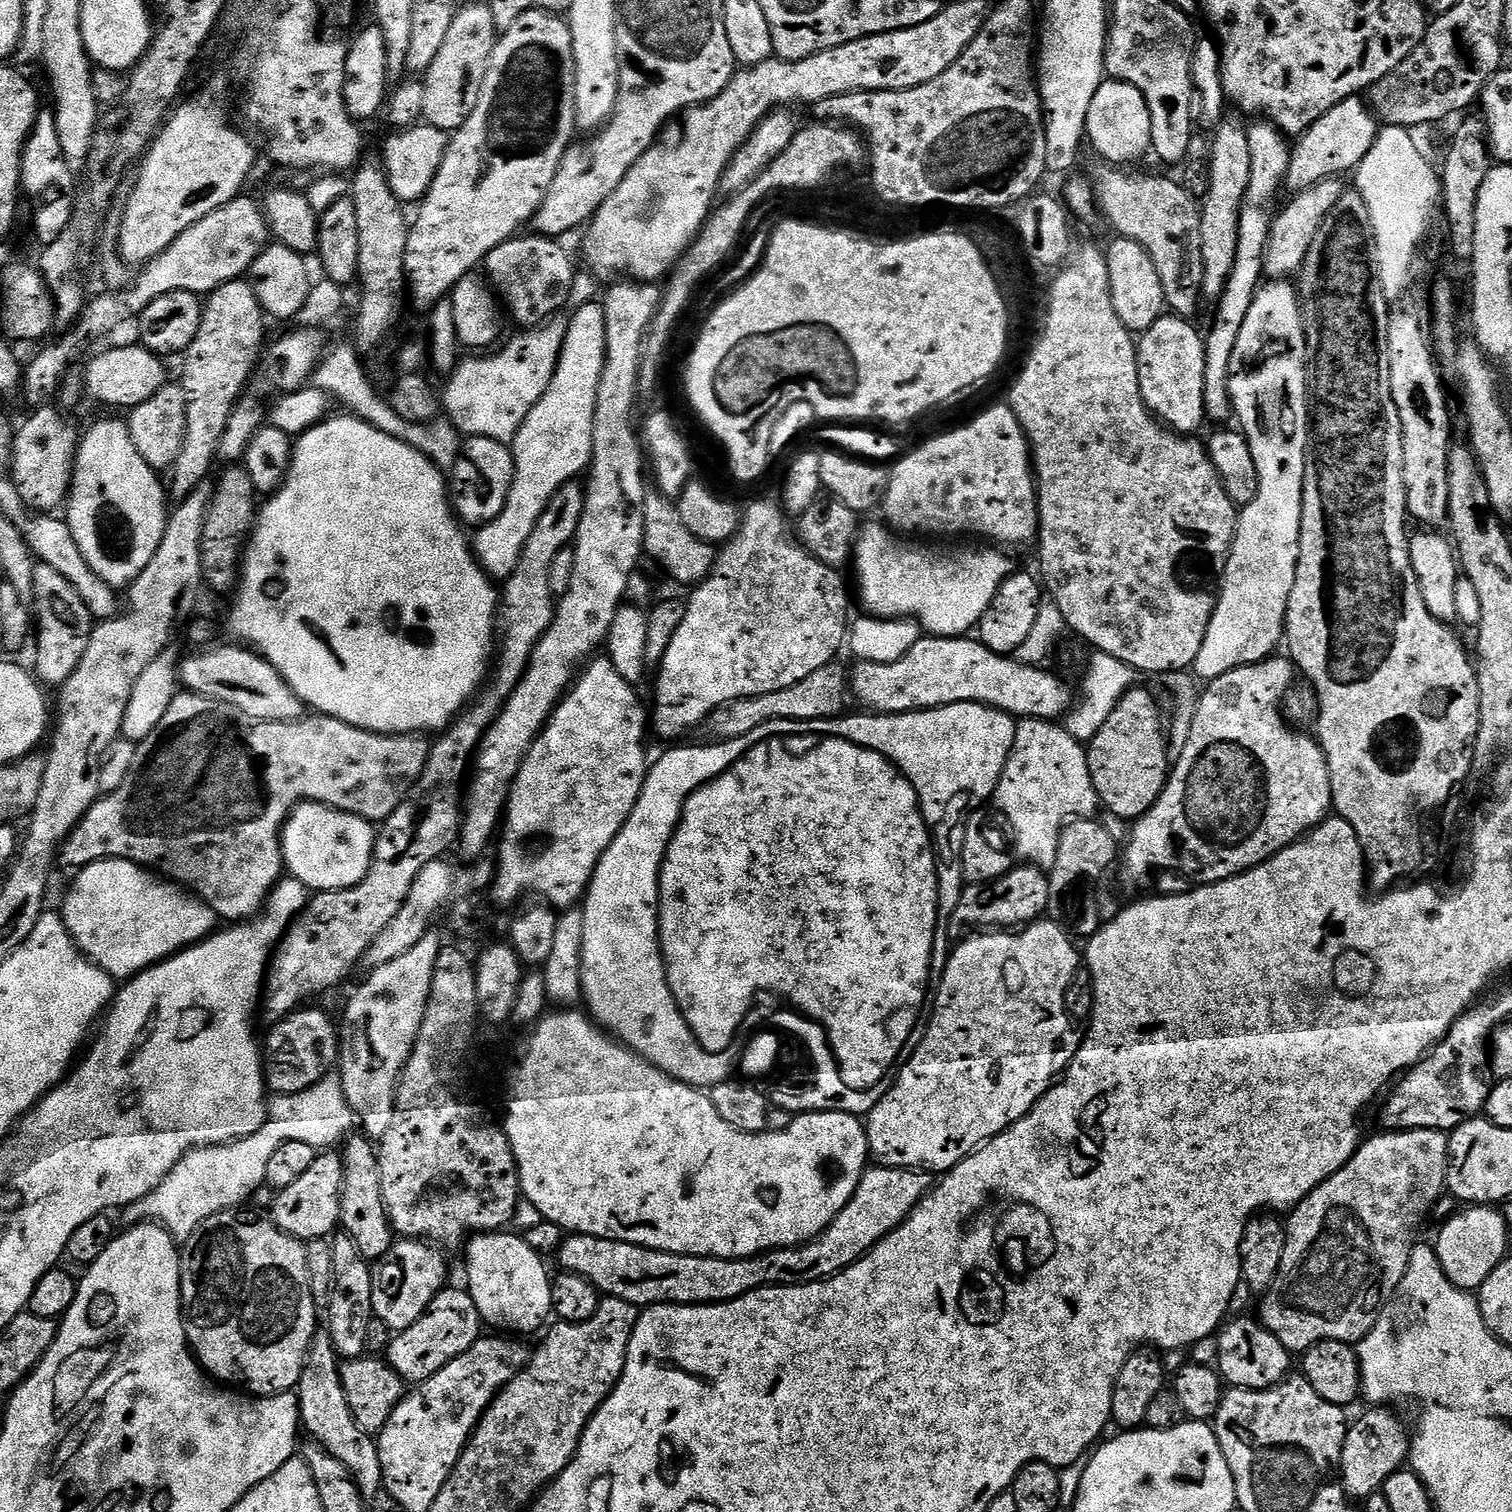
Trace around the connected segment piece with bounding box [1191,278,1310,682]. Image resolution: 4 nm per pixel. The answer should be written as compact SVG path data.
M1284 278L1268 283L1253 298L1250 314L1246 314L1246 322L1242 322L1242 330L1238 330L1238 342L1234 342L1234 354L1230 358L1232 411L1235 419L1240 419L1239 431L1248 440L1260 485L1255 498L1238 512L1236 536L1218 584L1216 609L1202 650L1198 650L1198 658L1191 667L1200 682L1217 680L1230 670L1269 659L1285 639L1288 603L1294 590L1300 553L1304 475L1310 451L1310 336L1308 340L1304 333L1306 316L1297 285Z

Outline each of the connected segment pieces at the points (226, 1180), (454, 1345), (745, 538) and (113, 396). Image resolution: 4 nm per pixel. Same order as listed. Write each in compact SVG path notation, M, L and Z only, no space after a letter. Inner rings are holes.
M332 1074L305 1092L289 1096L277 1095L271 1101L268 1118L257 1132L246 1138L232 1140L229 1144L210 1144L206 1148L196 1148L186 1153L178 1166L166 1174L164 1181L149 1196L143 1196L138 1202L128 1205L127 1223L135 1226L153 1220L165 1228L173 1240L191 1241L192 1235L198 1226L202 1226L202 1222L206 1222L206 1218L247 1205L244 1203L260 1187L265 1187L266 1166L278 1146L291 1140L316 1138L312 1136L328 1136L330 1143L339 1145L354 1128L350 1102L346 1100L339 1079Z
M452 1287L441 1288L422 1318L418 1318L414 1326L395 1333L388 1344L388 1364L409 1385L419 1386L438 1374L438 1370L454 1362L458 1354L466 1354L466 1350L470 1350L470 1346L474 1346L474 1342L482 1335L482 1321L474 1298L463 1287Z
M752 504L743 513L740 521L740 531L727 541L719 549L716 557L716 567L712 569L710 575L691 589L692 597L684 604L684 617L682 626L674 634L670 646L666 650L663 660L658 665L660 677L656 680L656 712L654 708L654 728L661 732L666 739L672 740L675 736L680 736L683 732L691 730L695 724L703 725L708 717L712 715L715 708L722 707L723 704L731 704L733 700L741 700L747 696L757 696L758 694L770 694L774 690L786 690L786 686L794 686L802 682L814 670L822 666L833 663L840 652L840 647L845 647L850 631L850 615L848 616L848 588L844 585L844 580L837 569L826 566L817 556L812 555L803 544L788 537L788 524L785 513L779 507L777 509L772 504Z
M139 342L124 344L121 348L108 348L101 356L94 357L88 369L82 372L82 388L100 404L131 410L146 402L146 398L154 398L154 394L164 388L164 364L161 357Z

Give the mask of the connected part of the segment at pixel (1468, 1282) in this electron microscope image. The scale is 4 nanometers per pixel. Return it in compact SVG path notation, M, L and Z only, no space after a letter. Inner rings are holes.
M1468 1206L1447 1217L1440 1228L1440 1237L1434 1240L1436 1256L1442 1270L1456 1288L1478 1290L1490 1274L1509 1255L1510 1226L1503 1215L1492 1206Z

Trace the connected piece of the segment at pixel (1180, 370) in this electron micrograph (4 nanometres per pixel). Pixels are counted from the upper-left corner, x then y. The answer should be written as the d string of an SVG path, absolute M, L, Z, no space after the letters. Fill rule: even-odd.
M1165 314L1159 316L1154 326L1147 328L1138 340L1136 361L1138 362L1138 382L1140 393L1161 424L1181 434L1196 434L1200 423L1206 420L1206 350L1205 337L1188 320L1180 316Z

